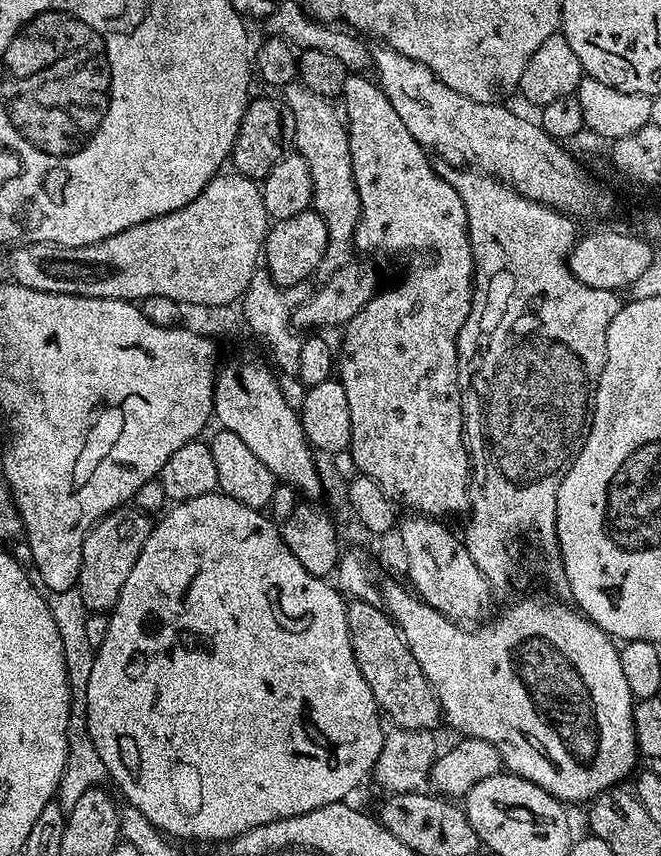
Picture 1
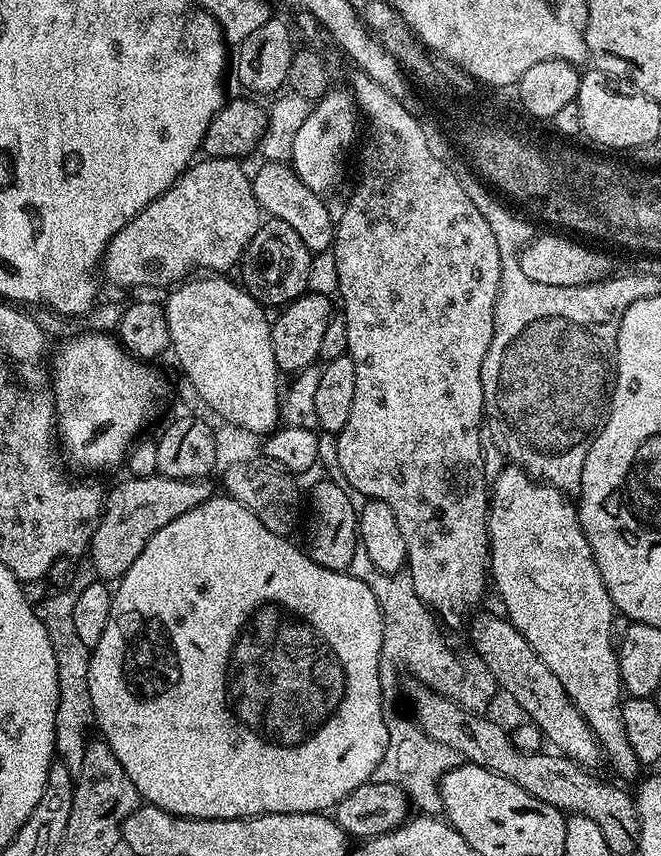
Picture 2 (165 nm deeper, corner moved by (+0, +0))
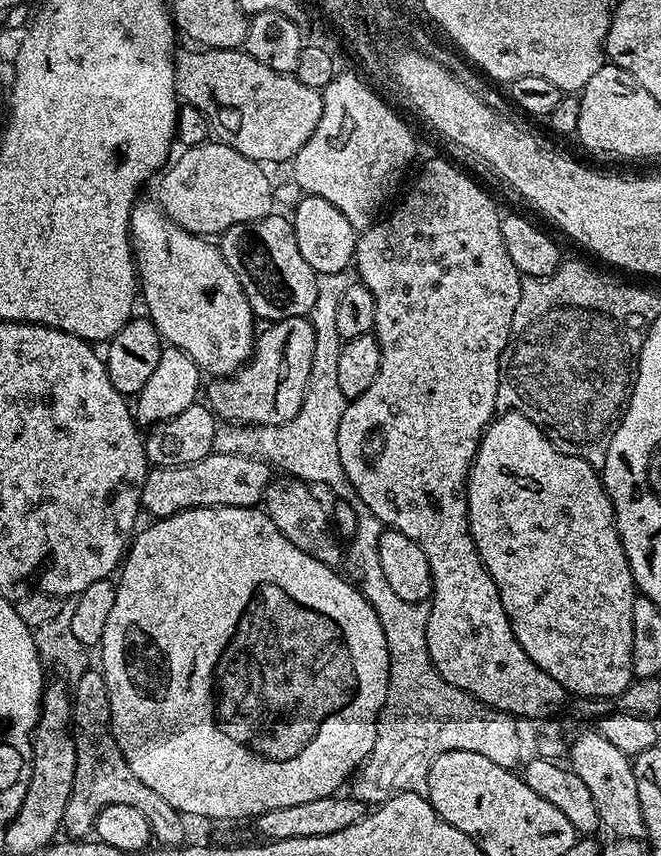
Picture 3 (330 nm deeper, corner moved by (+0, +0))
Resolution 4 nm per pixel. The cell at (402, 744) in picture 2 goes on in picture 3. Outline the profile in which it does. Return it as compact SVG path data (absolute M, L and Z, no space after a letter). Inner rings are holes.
M344 272L316 275L314 305L308 315L315 332L314 355L306 394L298 414L286 424L266 425L266 432L262 432L262 425L252 425L252 432L244 432L244 436L240 440L236 438L234 442L232 434L237 425L226 422L221 427L226 434L224 453L260 459L266 452L265 463L309 485L326 486L334 494L333 497L348 503L356 515L355 532L349 539L349 548L348 545L346 548L346 562L348 560L352 566L357 585L370 602L374 614L378 614L382 634L386 634L386 650L392 648L392 653L388 655L388 689L384 708L376 721L374 750L355 773L350 792L365 806L379 806L400 792L423 789L428 782L430 766L438 754L446 754L450 750L470 750L490 758L490 762L498 762L498 766L515 769L521 763L524 744L520 741L521 725L517 717L486 705L480 708L483 704L480 700L472 704L475 698L464 700L460 690L452 692L452 686L444 688L444 679L432 665L426 646L429 605L400 604L398 594L387 585L378 559L378 538L384 525L358 497L338 458L338 426L341 425L346 401L338 387L338 357L342 341L335 325L335 310L349 282L349 275Z

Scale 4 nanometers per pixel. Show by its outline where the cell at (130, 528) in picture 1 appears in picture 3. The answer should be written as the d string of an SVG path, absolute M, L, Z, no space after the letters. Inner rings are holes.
M214 450L198 462L190 462L190 466L149 467L148 476L140 491L140 503L143 511L149 512L152 518L173 516L191 508L254 508L263 501L264 491L273 476L273 469L261 459Z

